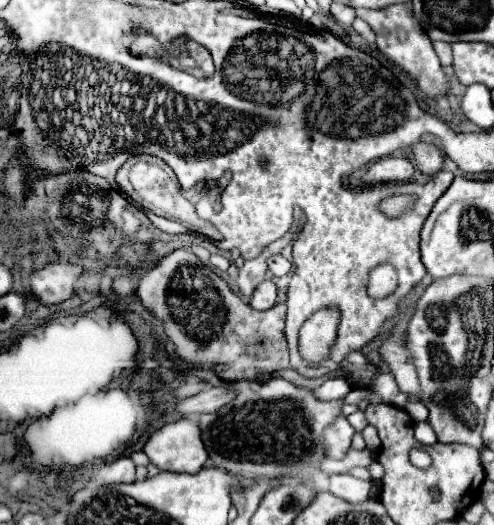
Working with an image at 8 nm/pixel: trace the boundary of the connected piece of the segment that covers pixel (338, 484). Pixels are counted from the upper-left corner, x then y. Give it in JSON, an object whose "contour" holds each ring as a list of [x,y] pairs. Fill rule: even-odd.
{"contour":[[[332,474],[330,476],[330,492],[352,504],[360,504],[360,502],[368,500],[370,486],[372,486],[372,482],[358,480],[350,474]]]}

